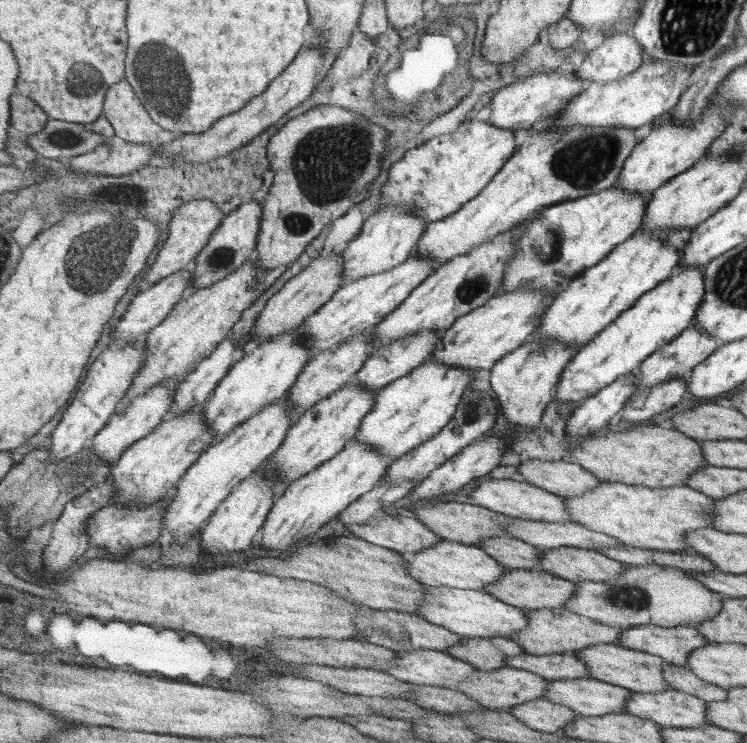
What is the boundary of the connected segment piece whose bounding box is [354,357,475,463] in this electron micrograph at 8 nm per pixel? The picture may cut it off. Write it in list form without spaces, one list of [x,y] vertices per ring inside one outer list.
[[[428,359],[407,376],[383,387],[377,394],[375,410],[363,420],[354,440],[379,447],[379,451],[393,463],[439,435],[453,421],[462,396],[475,380],[470,370],[448,366],[442,360]]]

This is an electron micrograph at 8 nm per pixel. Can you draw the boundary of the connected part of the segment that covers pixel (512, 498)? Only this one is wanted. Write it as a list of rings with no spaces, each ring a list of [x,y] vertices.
[[[489,479],[481,484],[475,484],[477,488],[470,496],[470,502],[492,511],[500,512],[509,517],[517,517],[527,520],[562,522],[571,521],[572,516],[568,512],[566,497],[547,492],[546,489],[537,488],[528,482],[519,480],[493,480]]]

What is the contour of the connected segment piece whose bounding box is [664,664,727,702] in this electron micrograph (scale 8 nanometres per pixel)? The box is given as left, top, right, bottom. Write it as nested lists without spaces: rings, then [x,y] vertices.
[[[668,664],[664,675],[669,681],[670,688],[690,693],[706,702],[719,702],[727,698],[725,689],[714,686],[697,676],[687,665]]]

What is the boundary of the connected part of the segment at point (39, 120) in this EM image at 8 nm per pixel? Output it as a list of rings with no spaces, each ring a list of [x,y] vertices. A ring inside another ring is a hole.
[[[21,94],[11,98],[11,112],[11,126],[25,135],[41,132],[51,119],[42,105]]]

